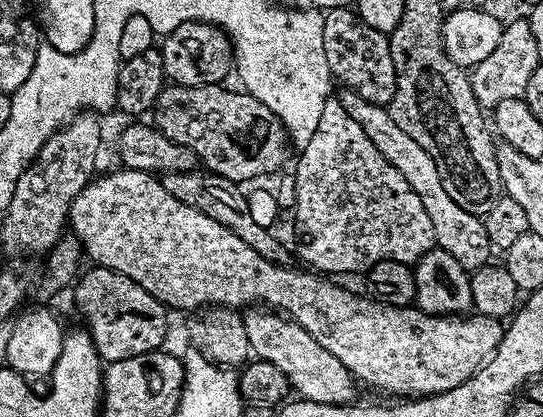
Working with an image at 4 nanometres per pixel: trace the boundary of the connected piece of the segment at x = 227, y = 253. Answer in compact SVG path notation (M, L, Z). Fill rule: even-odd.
M118 167L115 173L106 173L95 176L89 185L86 185L77 195L70 205L70 215L68 218L69 228L74 228L73 236L80 242L81 248L84 250L87 258L91 257L95 266L111 269L120 275L130 273L128 279L132 279L136 283L140 283L140 287L144 287L144 291L161 301L167 307L175 305L178 309L186 309L185 311L197 311L209 305L225 305L228 309L241 310L243 307L269 307L271 310L289 317L304 327L304 331L308 331L320 347L324 347L326 351L330 351L348 369L352 377L359 382L362 381L366 385L375 385L378 389L384 389L388 393L402 393L398 395L429 395L431 393L443 393L452 387L456 387L460 383L464 383L472 376L477 369L481 369L486 361L495 351L498 350L498 341L504 332L504 325L497 317L484 317L481 315L435 315L433 313L424 313L417 307L399 307L397 305L381 305L379 301L371 299L369 296L363 295L361 292L353 293L350 289L345 289L342 285L337 285L337 280L327 279L325 276L319 275L314 271L302 269L290 269L289 264L276 265L274 262L264 259L264 255L260 255L256 251L252 251L252 247L248 247L248 243L244 243L244 239L240 239L240 235L236 235L232 231L228 231L228 227L224 227L220 223L216 223L216 219L208 219L208 215L204 215L200 211L196 211L192 207L188 207L184 203L180 203L180 199L176 199L172 195L168 195L168 191L162 185L161 180L153 172L144 170Z

